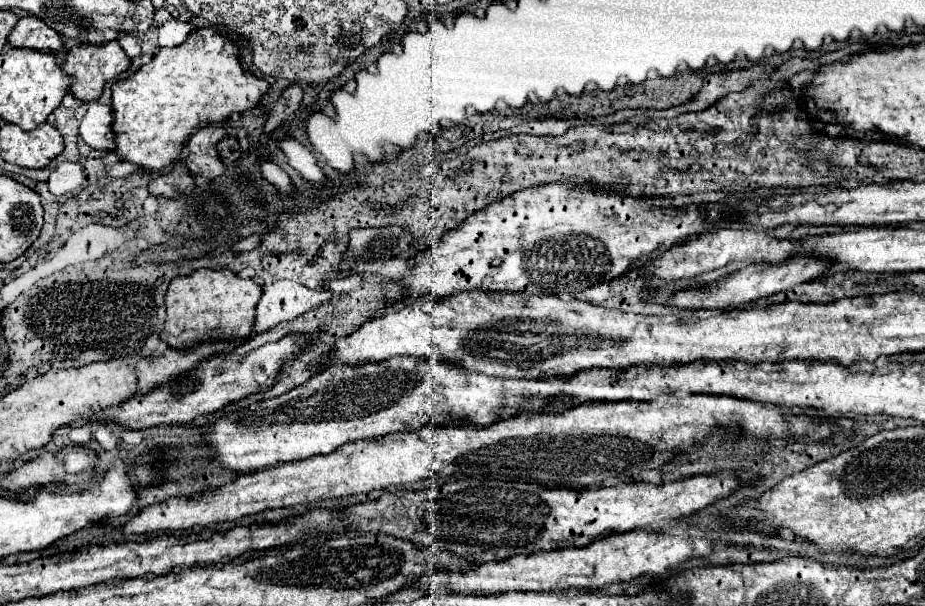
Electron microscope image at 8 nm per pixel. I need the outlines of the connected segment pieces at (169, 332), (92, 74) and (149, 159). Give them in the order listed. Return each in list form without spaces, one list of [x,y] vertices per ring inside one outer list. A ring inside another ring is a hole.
[[[199,269],[187,277],[175,277],[165,295],[167,319],[161,331],[161,341],[179,351],[193,349],[215,335],[233,335],[233,343],[241,343],[251,335],[259,297],[261,287],[253,283],[253,279],[239,279],[229,269]]]
[[[109,41],[109,43],[103,43],[103,45],[91,45],[91,43],[77,45],[77,47],[67,51],[67,59],[61,65],[61,69],[75,79],[75,83],[71,85],[71,93],[85,103],[97,101],[103,93],[105,83],[109,79],[117,77],[119,73],[123,73],[127,67],[129,67],[129,57],[125,55],[125,51],[121,49],[121,45],[117,41]]]
[[[197,29],[177,47],[161,47],[135,75],[117,81],[113,91],[115,155],[145,171],[163,171],[181,153],[183,141],[201,123],[217,123],[231,113],[255,107],[269,83],[245,73],[239,65],[239,49],[213,29]]]

